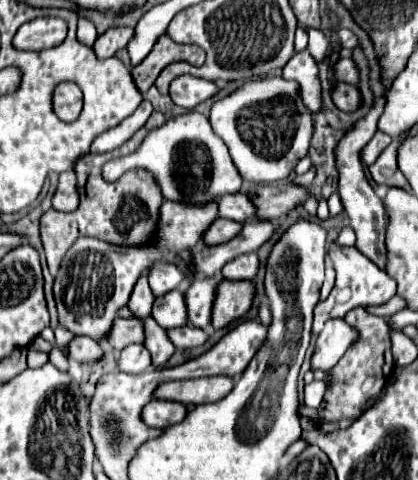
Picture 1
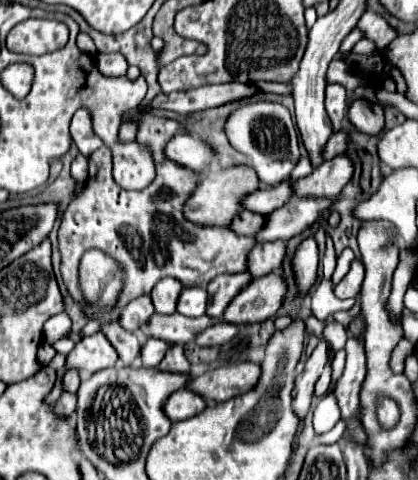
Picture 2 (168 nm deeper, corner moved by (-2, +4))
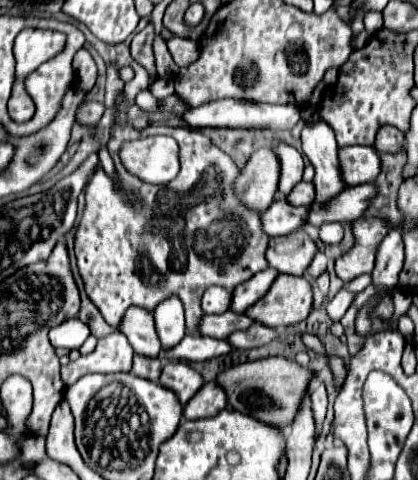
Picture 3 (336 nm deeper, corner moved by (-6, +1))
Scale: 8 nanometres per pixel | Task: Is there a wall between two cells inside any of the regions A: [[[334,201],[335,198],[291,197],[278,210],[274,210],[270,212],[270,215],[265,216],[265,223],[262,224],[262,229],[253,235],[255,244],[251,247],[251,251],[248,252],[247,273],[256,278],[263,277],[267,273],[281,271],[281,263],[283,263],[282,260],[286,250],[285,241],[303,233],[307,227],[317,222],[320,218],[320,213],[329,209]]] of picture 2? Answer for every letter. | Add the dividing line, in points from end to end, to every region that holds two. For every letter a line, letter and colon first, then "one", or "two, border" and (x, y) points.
A: two, border (284, 241), (279, 239), (257, 242), (255, 244)

